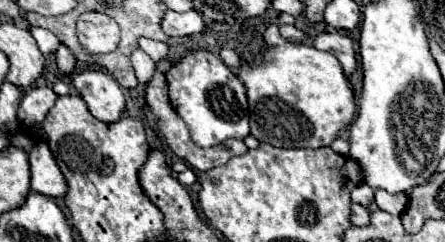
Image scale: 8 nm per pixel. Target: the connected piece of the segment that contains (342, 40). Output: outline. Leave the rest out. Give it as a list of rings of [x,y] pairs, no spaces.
[[[332,31],[332,33],[320,33],[314,37],[314,47],[322,51],[334,53],[334,57],[340,61],[344,75],[350,79],[356,71],[356,53],[352,49],[352,39],[344,33]]]

